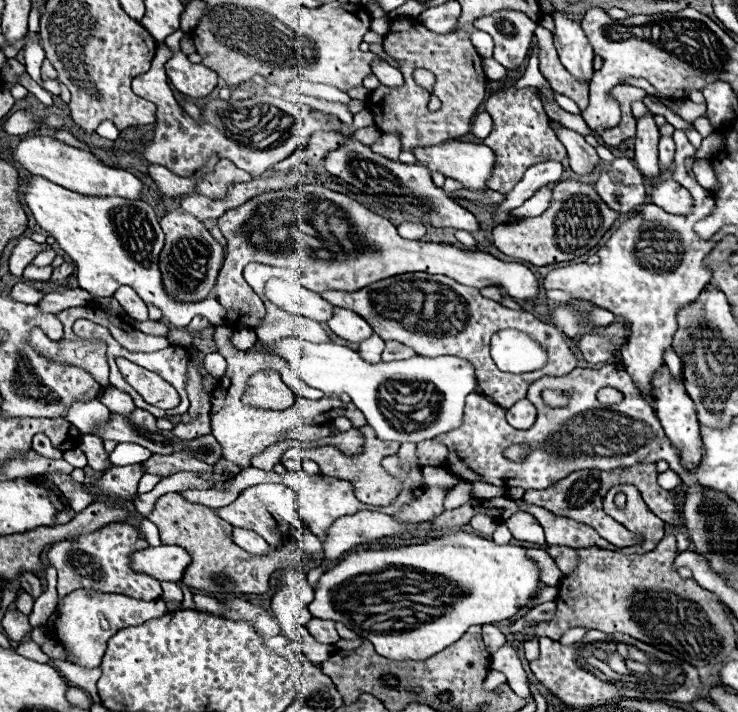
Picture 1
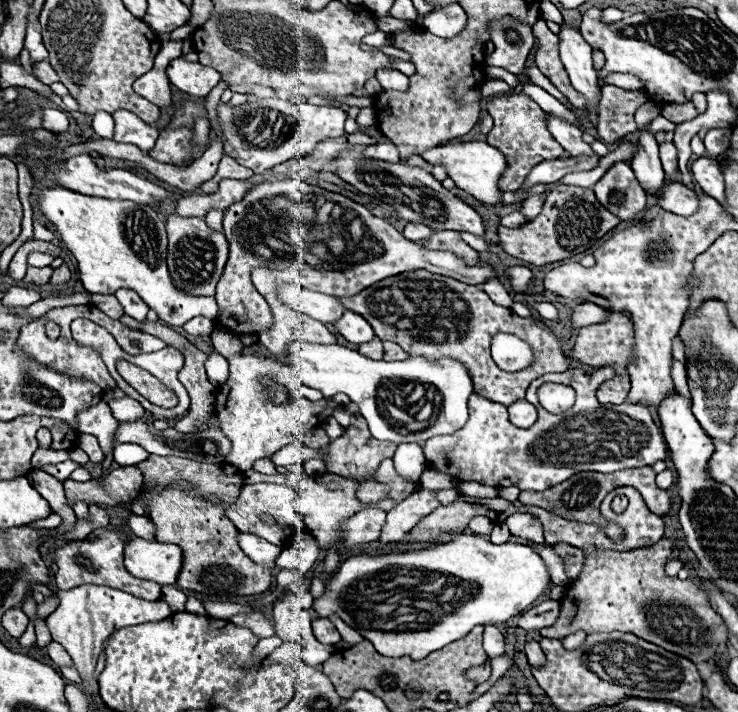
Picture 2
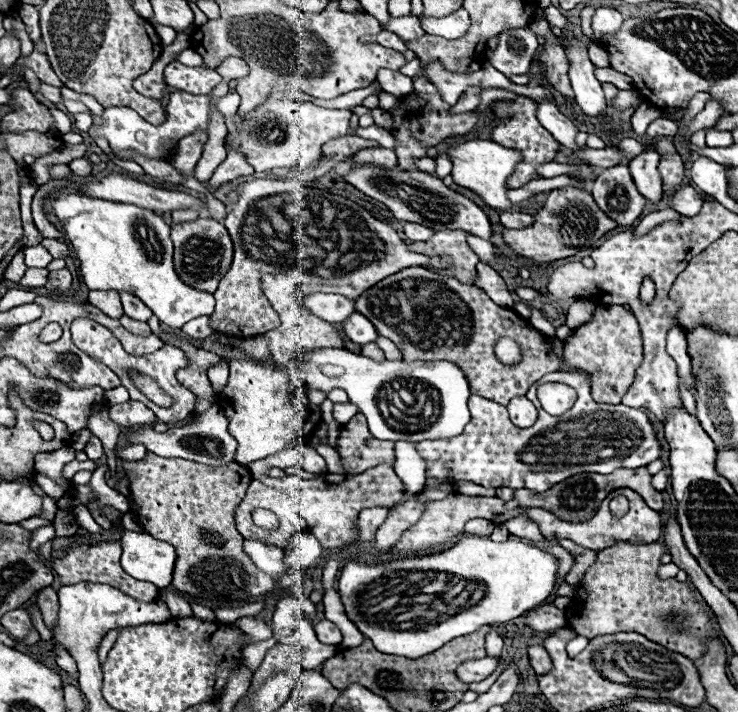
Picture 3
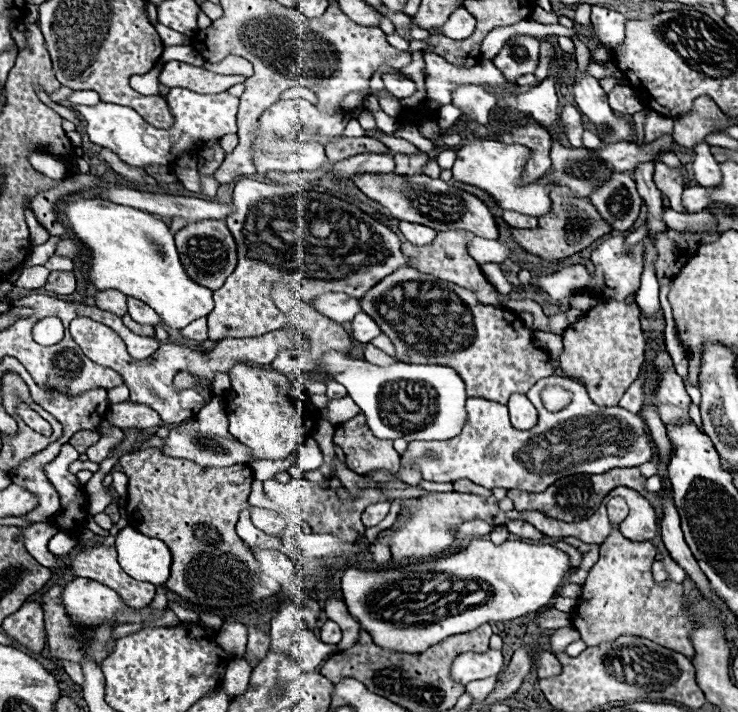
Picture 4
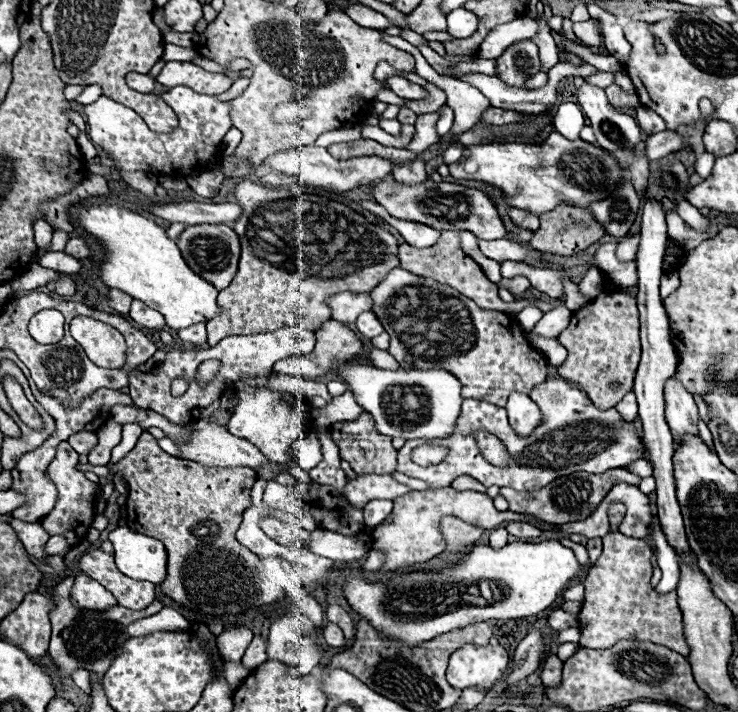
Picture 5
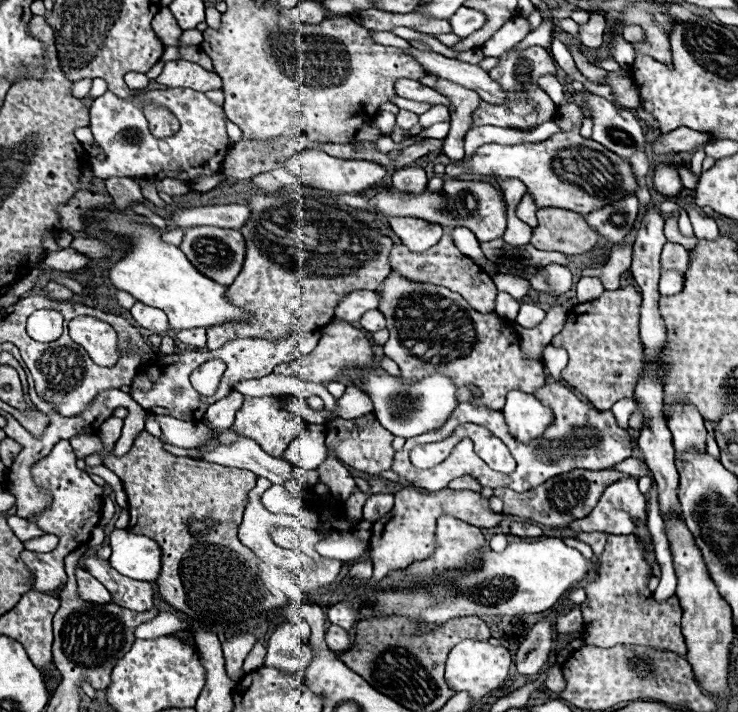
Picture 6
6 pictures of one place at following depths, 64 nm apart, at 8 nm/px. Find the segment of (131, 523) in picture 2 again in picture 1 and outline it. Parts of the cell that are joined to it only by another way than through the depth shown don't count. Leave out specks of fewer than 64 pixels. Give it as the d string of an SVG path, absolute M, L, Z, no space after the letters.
M147 518L141 519L137 525L137 530L146 539L150 546L160 546L162 545L158 528L150 522Z

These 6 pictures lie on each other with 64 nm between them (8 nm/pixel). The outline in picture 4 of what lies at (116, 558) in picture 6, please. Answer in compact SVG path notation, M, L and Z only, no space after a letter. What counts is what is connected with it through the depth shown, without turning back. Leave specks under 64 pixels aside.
M122 528L116 534L116 550L118 562L128 576L154 586L168 582L172 552L158 538L148 538L134 528Z

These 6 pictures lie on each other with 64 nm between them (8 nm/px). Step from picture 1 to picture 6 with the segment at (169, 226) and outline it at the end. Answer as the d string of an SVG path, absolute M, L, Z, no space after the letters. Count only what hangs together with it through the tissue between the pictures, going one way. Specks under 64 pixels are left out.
M196 226L196 228L186 228L184 240L180 244L180 250L186 254L186 258L192 262L192 266L216 280L218 284L230 286L232 280L240 274L242 262L244 262L244 238L238 230L228 230L228 228L212 228L212 226Z

